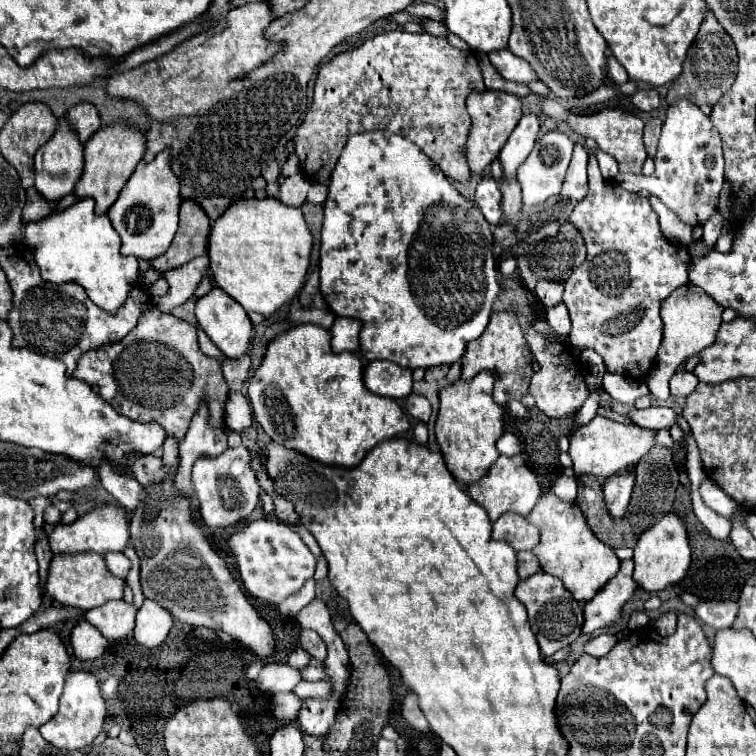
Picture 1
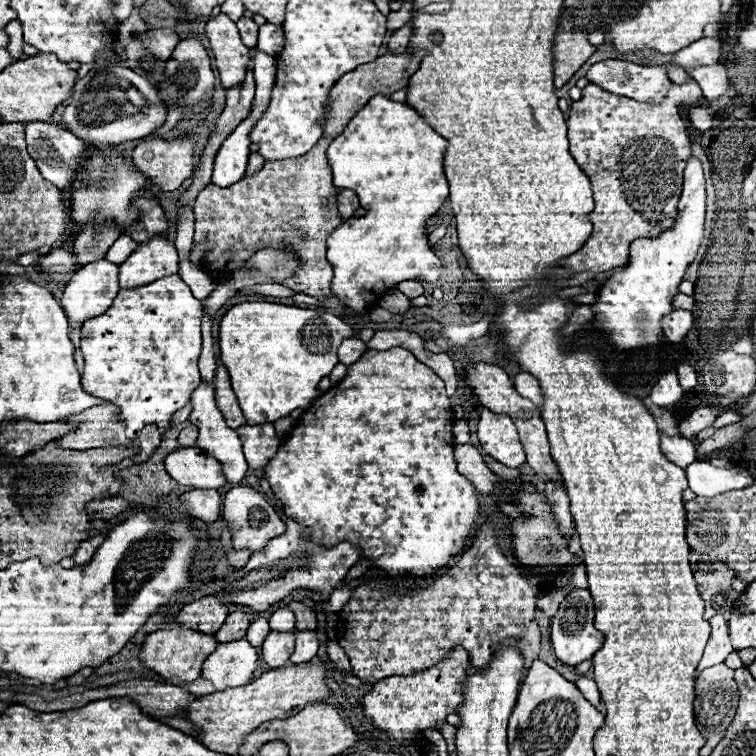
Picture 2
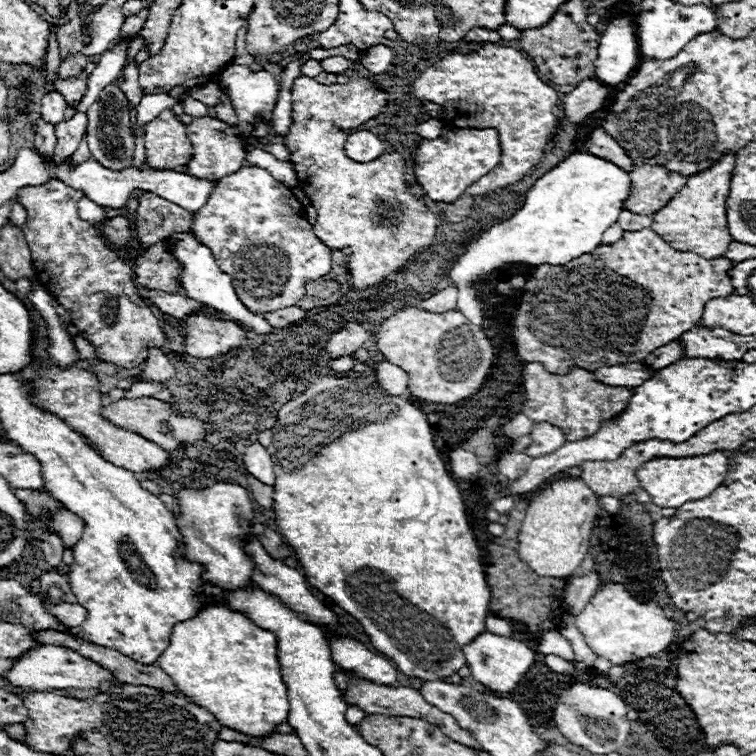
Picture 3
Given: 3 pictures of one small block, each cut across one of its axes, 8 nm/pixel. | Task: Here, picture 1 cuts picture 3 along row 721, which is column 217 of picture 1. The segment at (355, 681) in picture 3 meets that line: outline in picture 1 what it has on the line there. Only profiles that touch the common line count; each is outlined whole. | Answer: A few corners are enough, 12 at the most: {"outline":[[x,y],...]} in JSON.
{"outline":[[208,402],[180,442],[176,488],[192,496],[190,470],[200,456],[222,454],[228,426],[212,426]]}

